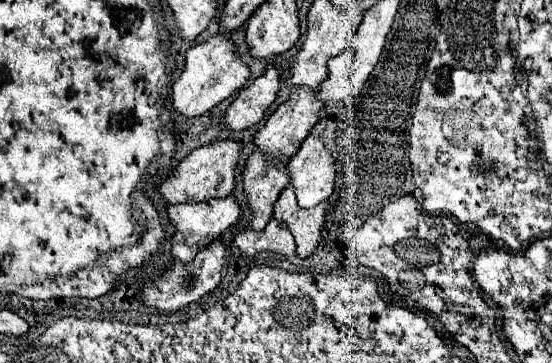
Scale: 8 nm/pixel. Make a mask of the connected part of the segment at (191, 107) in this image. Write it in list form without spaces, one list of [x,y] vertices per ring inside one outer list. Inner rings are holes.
[[[212,36],[204,44],[192,46],[186,52],[186,66],[180,78],[172,86],[172,106],[184,118],[196,118],[212,110],[216,104],[232,96],[238,88],[246,84],[250,76],[248,66],[234,54],[234,44],[228,38]]]

